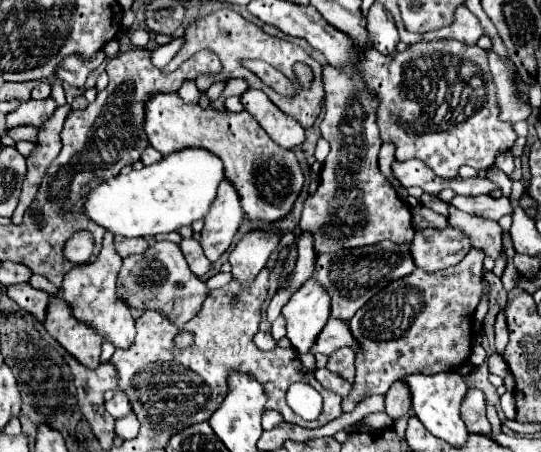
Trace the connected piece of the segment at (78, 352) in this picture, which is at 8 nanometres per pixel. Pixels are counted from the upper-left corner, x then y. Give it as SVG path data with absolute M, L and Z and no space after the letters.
M51 297L45 329L81 365L89 369L99 367L101 337L97 337L93 329L85 329L85 325L77 325L77 321L69 317L69 309L65 309L65 301L61 301L59 297Z

